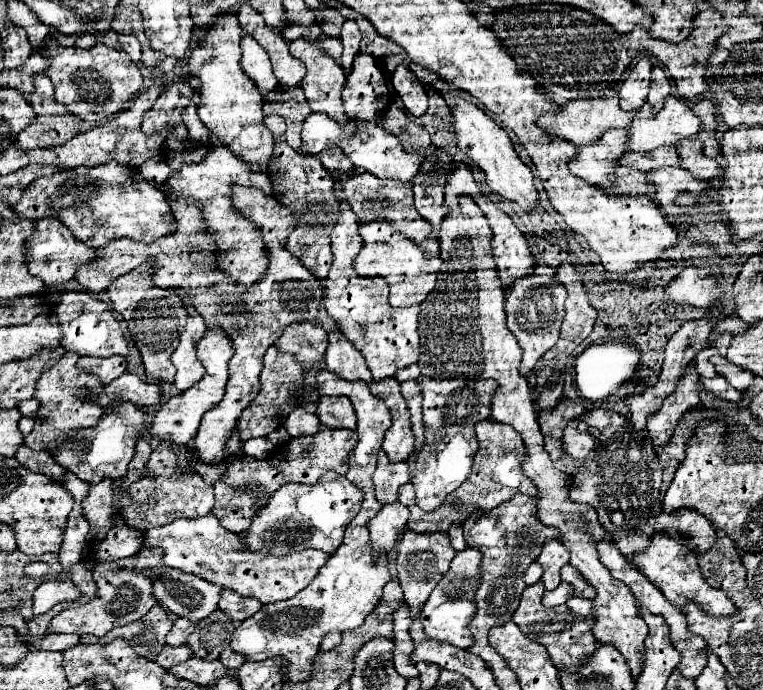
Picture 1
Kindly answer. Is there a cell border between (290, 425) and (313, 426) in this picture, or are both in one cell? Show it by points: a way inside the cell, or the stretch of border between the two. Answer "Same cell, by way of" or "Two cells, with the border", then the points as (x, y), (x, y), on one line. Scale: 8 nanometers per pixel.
Same cell, by way of (301, 424)

